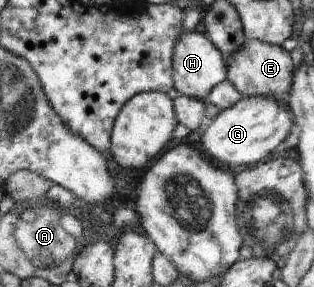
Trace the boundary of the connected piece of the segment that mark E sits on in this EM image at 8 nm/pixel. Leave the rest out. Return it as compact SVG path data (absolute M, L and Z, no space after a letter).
M245 40L242 48L227 57L226 80L241 94L241 97L262 97L279 103L285 102L293 79L293 64L289 53L276 45Z

